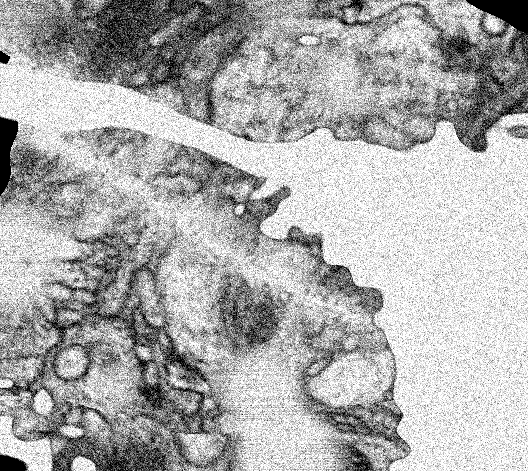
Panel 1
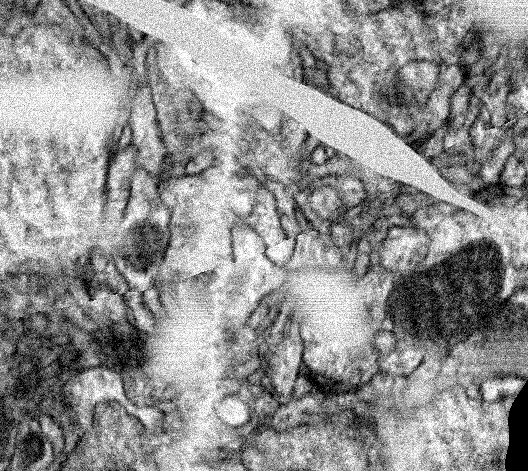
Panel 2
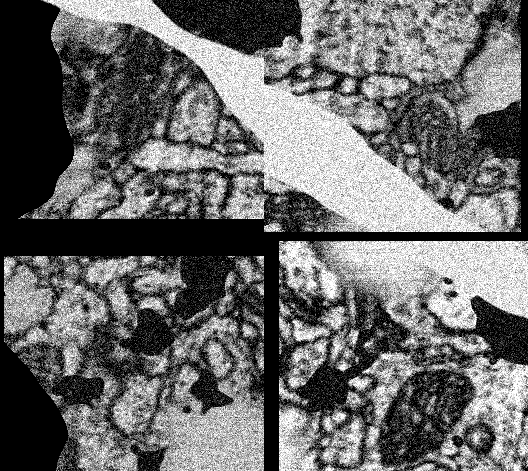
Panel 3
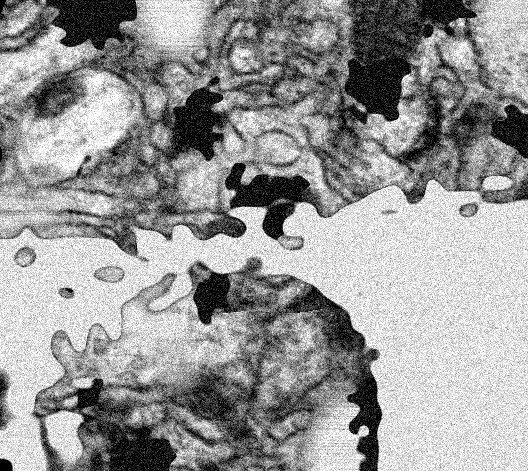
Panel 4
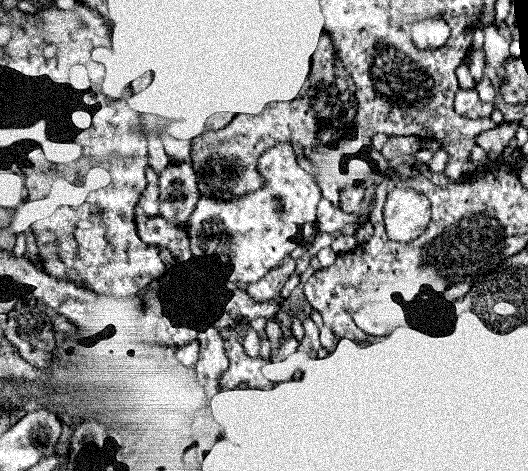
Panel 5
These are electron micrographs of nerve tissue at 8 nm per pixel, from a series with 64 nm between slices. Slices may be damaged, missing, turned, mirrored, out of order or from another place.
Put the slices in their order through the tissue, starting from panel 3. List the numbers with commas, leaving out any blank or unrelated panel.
3, 1, 5, 2, 4

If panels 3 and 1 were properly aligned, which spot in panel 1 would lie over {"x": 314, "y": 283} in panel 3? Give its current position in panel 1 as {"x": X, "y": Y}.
{"x": 198, "y": 344}

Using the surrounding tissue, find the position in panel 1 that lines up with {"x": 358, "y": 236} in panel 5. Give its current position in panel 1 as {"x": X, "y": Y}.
{"x": 152, "y": 390}

